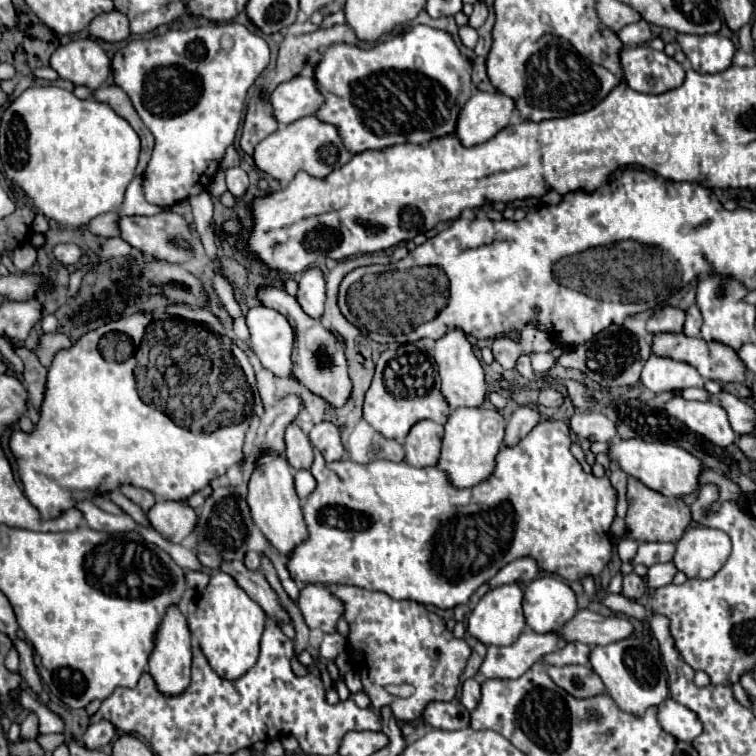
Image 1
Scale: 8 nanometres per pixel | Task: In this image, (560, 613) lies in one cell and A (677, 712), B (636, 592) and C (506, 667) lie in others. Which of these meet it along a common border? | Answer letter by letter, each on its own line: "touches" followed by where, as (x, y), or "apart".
A: apart
B: apart
C: touches (540, 633)

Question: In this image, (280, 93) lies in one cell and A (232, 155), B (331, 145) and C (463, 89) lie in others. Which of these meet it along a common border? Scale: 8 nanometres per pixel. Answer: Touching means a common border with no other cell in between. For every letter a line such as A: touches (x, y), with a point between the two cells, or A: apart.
A: apart
B: touches (296, 119)
C: touches (318, 89)

